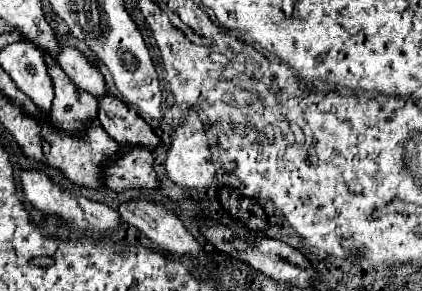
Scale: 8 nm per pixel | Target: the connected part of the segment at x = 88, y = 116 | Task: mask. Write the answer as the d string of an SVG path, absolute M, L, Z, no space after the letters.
M45 55L45 63L55 85L55 99L49 113L53 125L65 131L67 135L85 133L97 119L97 99L93 99L85 91L79 91L67 79L67 75L61 71L55 59Z

